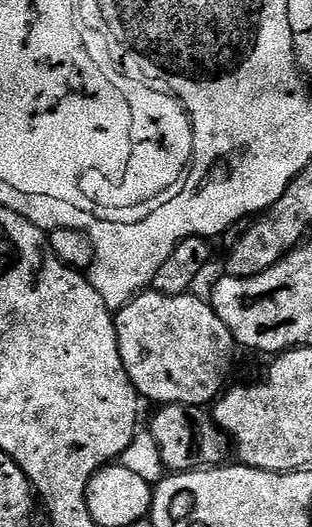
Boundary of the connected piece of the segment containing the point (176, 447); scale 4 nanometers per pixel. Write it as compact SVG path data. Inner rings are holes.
M168 403L156 411L159 412L151 419L149 433L157 441L157 447L161 449L161 461L168 472L205 471L224 466L228 462L228 437L204 408Z

